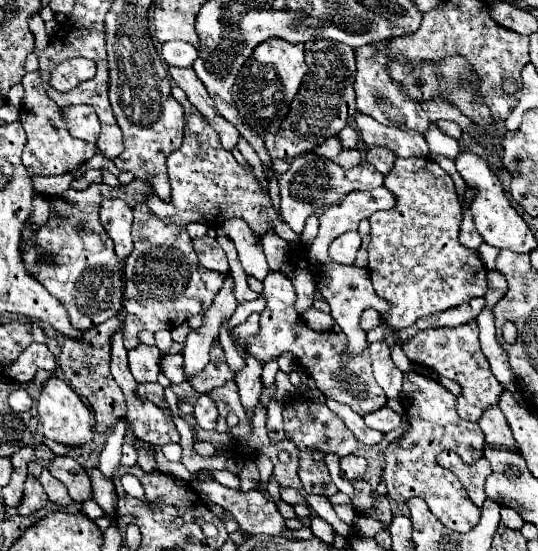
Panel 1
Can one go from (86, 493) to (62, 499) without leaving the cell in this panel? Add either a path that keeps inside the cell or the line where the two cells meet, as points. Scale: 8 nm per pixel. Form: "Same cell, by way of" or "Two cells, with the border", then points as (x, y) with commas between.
Two cells, with the border (46, 467), (53, 478), (56, 478), (61, 484), (66, 486), (69, 496), (73, 501)

